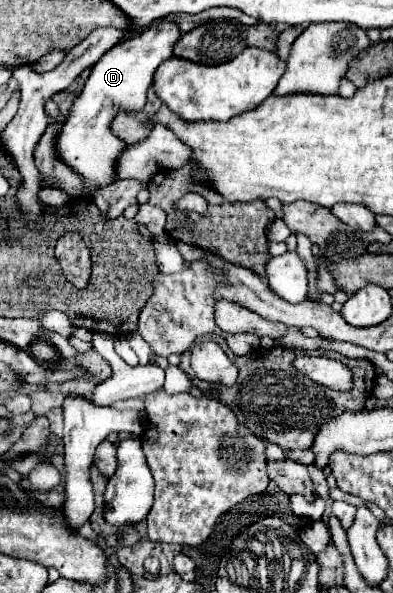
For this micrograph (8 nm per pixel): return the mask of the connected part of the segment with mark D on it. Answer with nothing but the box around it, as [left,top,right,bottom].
[55,23,181,199]

